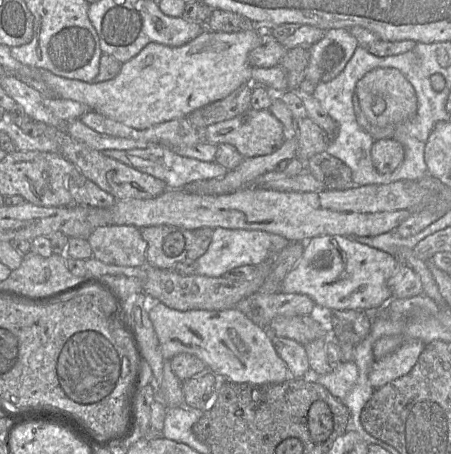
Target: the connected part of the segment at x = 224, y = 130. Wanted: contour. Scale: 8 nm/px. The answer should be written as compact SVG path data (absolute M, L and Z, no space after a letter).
M249 108L232 119L207 126L203 129L203 137L210 144L233 145L246 158L269 155L276 151L284 142L284 130L282 123L269 110Z

